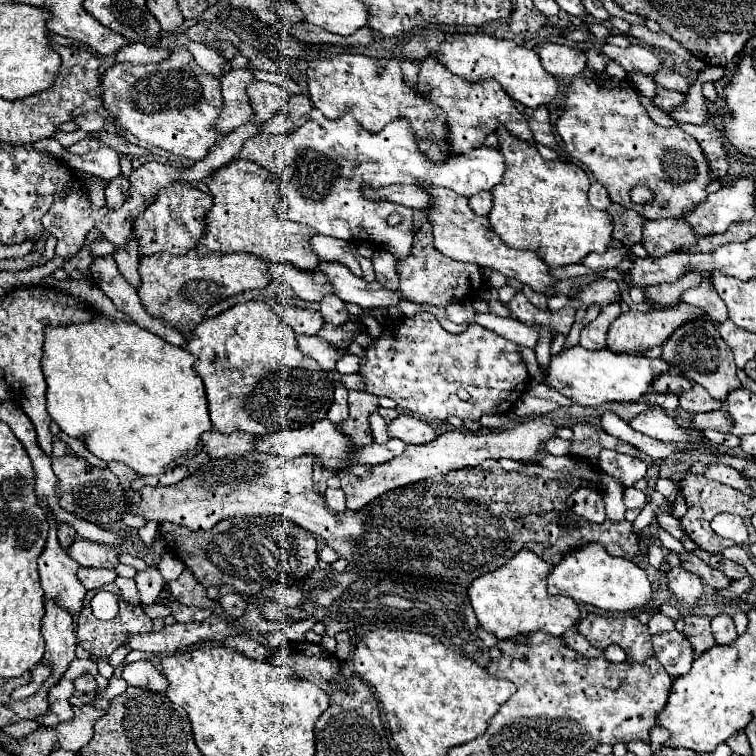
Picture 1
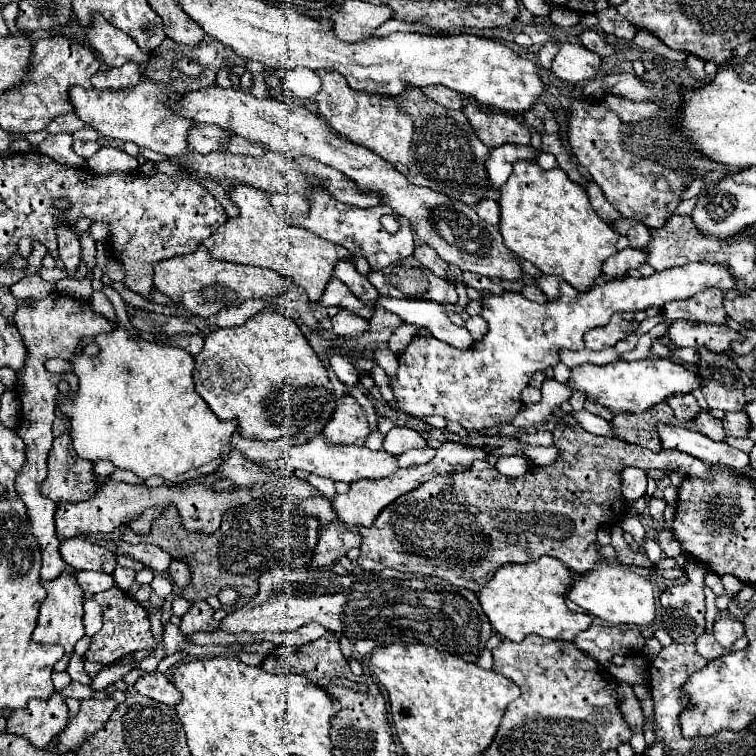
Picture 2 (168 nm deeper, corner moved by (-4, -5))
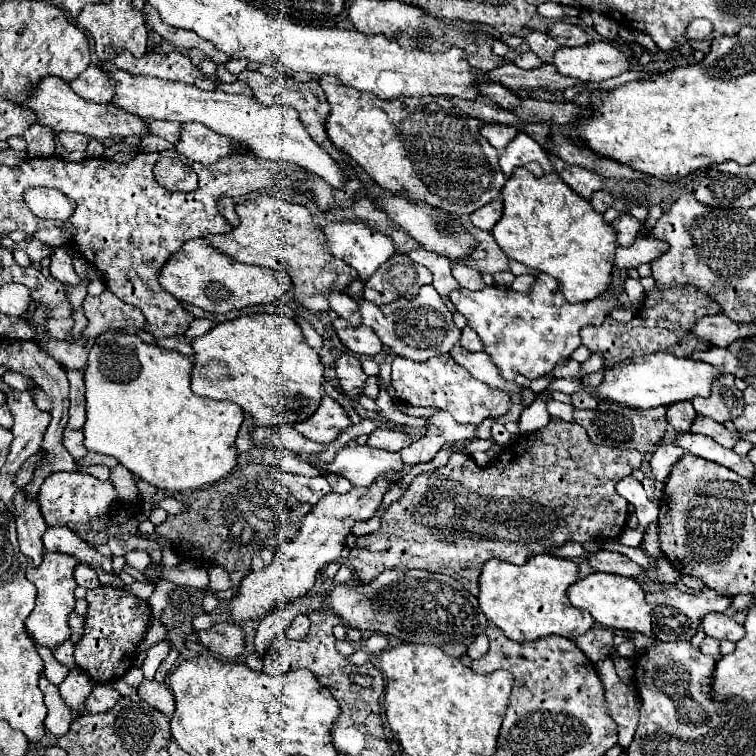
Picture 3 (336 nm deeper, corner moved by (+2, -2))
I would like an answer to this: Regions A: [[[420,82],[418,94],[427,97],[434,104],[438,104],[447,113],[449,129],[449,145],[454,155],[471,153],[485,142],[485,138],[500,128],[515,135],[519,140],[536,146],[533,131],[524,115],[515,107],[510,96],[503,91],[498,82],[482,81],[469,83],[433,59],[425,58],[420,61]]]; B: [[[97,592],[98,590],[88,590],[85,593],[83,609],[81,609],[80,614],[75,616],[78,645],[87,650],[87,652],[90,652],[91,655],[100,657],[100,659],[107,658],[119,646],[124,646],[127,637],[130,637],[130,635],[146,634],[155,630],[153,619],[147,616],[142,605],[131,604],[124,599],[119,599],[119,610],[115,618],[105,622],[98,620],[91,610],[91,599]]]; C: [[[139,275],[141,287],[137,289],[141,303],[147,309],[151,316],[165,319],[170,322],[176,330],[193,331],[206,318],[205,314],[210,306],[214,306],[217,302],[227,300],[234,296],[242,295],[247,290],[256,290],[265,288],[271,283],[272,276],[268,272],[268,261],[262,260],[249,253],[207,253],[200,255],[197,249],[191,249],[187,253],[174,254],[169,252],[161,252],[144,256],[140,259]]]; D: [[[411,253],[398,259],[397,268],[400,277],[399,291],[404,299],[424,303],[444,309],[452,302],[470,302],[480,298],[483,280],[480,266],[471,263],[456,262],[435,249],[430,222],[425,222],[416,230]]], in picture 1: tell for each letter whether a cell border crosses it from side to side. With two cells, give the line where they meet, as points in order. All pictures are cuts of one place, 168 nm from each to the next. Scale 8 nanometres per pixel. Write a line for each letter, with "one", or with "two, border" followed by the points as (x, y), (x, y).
A: one
B: one
C: one
D: one

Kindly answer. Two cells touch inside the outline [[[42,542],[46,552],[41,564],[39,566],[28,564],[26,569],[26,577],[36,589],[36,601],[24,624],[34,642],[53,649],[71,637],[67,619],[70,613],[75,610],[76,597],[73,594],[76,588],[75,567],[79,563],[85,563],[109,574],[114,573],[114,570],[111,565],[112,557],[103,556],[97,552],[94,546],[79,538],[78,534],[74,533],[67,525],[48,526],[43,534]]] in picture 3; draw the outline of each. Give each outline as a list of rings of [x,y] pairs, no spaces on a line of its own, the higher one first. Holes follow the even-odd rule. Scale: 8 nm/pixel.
[[[67,525],[48,526],[42,542],[46,552],[64,552],[75,556],[79,563],[88,564],[94,569],[100,568],[109,574],[114,573],[111,565],[112,557],[97,552],[94,546],[79,538],[78,534]]]
[[[45,552],[39,566],[28,564],[26,569],[26,577],[35,586],[36,601],[31,614],[27,616],[24,624],[26,631],[28,631],[30,637],[34,639],[34,642],[53,649],[71,637],[71,630],[67,619],[70,613],[75,610],[76,597],[73,594],[73,591],[75,591],[76,588],[76,581],[74,577],[74,570],[78,565],[79,562],[75,556],[65,554],[64,552]]]

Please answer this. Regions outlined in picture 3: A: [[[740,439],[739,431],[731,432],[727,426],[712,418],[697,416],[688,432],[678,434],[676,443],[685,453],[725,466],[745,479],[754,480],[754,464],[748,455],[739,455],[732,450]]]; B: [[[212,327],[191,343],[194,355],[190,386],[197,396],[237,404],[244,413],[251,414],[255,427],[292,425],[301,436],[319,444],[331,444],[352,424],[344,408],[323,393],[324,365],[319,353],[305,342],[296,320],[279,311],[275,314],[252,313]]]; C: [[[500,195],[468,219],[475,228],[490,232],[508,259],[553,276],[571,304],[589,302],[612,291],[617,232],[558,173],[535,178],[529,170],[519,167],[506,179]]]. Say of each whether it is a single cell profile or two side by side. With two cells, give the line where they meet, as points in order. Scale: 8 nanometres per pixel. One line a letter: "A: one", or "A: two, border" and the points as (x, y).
A: two, border (688, 432), (704, 434), (731, 449)
B: two, border (324, 394), (311, 415), (292, 425)
C: two, border (501, 196), (502, 213), (490, 231)

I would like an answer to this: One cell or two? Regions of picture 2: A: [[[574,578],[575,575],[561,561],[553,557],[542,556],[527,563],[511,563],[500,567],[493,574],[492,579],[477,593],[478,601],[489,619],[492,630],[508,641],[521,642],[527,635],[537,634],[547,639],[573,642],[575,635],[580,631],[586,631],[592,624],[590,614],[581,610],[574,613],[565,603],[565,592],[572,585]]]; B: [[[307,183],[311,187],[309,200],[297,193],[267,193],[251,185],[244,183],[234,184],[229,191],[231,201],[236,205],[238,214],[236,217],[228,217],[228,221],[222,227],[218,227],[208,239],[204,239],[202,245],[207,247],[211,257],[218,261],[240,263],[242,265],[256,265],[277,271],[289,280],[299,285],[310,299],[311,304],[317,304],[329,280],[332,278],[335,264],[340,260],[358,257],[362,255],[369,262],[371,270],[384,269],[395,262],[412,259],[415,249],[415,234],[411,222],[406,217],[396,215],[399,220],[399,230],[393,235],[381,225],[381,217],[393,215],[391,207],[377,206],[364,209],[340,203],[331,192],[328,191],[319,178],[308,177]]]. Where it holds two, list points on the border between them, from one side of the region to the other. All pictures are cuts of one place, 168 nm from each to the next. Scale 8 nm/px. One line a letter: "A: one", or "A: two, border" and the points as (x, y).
A: one
B: two, border (308, 200), (307, 211), (294, 213), (289, 221), (327, 241), (341, 245), (352, 257)

